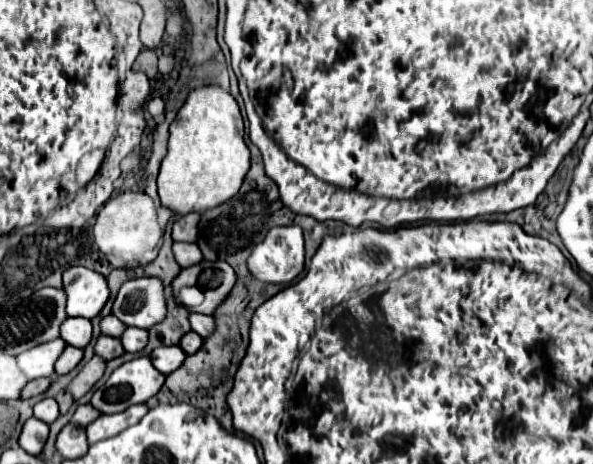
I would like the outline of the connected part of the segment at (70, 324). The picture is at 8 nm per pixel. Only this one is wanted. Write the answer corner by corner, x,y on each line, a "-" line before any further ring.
66,318
62,324
62,338
70,346
86,348
92,340
92,324
88,318

